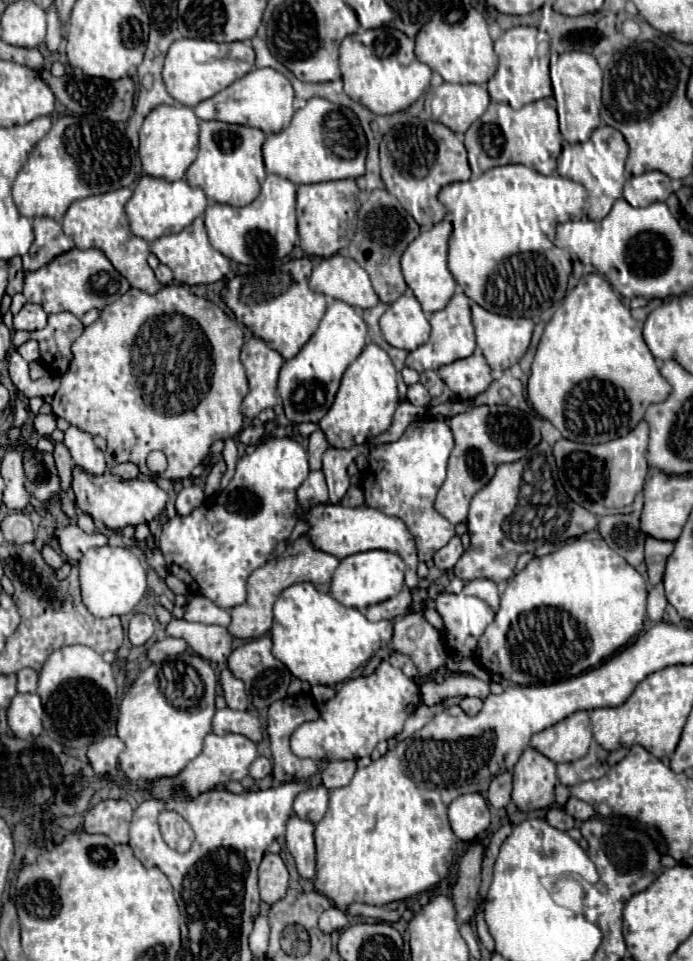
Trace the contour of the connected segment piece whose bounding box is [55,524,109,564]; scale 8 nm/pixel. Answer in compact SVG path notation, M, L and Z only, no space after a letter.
M69 524L63 530L55 530L55 536L61 544L61 552L65 554L65 558L75 564L89 548L95 546L105 546L109 542L109 538L101 532L97 534L85 534L77 524Z

